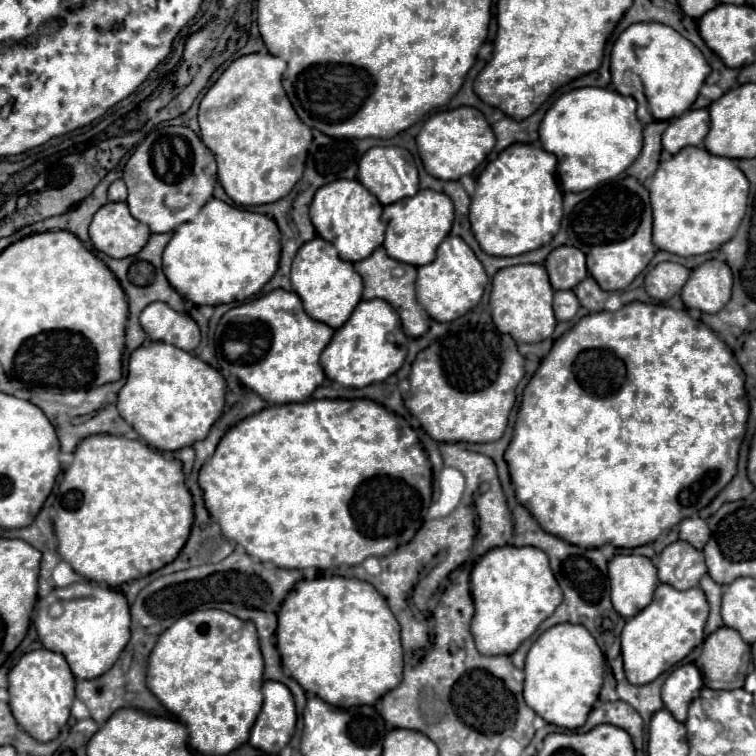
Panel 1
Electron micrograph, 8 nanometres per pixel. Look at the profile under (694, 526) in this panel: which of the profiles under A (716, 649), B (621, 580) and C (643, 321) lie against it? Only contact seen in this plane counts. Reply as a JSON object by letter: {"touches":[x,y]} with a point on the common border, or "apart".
{"A":"apart","B":"apart","C":{"touches":[687,517]}}

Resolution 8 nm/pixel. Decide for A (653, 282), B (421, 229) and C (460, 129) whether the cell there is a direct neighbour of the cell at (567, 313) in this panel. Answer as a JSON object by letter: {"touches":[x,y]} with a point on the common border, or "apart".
{"A":"apart","B":"apart","C":"apart"}

